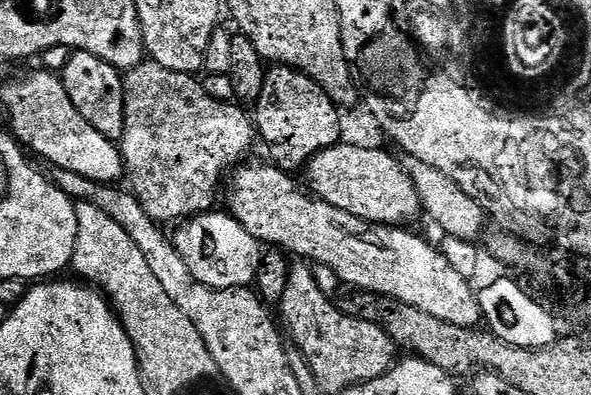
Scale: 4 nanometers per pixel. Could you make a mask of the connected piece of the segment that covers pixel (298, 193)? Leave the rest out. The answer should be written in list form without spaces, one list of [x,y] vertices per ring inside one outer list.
[[[243,162],[229,176],[230,188],[227,191],[225,188],[224,203],[226,199],[228,214],[240,221],[240,225],[244,225],[244,229],[248,229],[248,233],[252,233],[252,237],[257,239],[259,244],[281,249],[291,256],[298,255],[294,257],[311,264],[328,265],[328,269],[336,273],[339,284],[346,286],[347,283],[350,289],[370,291],[373,295],[384,296],[385,299],[395,299],[404,305],[413,305],[424,313],[432,313],[432,317],[440,317],[440,321],[473,328],[483,322],[478,291],[470,288],[471,280],[456,273],[456,269],[452,269],[452,265],[444,261],[441,250],[435,244],[433,247],[428,240],[413,235],[410,229],[402,225],[387,227],[384,223],[369,223],[360,217],[352,217],[352,213],[344,213],[344,209],[328,205],[309,190],[301,191],[294,180],[295,176],[283,171],[281,167],[273,166],[269,162],[250,162]]]

